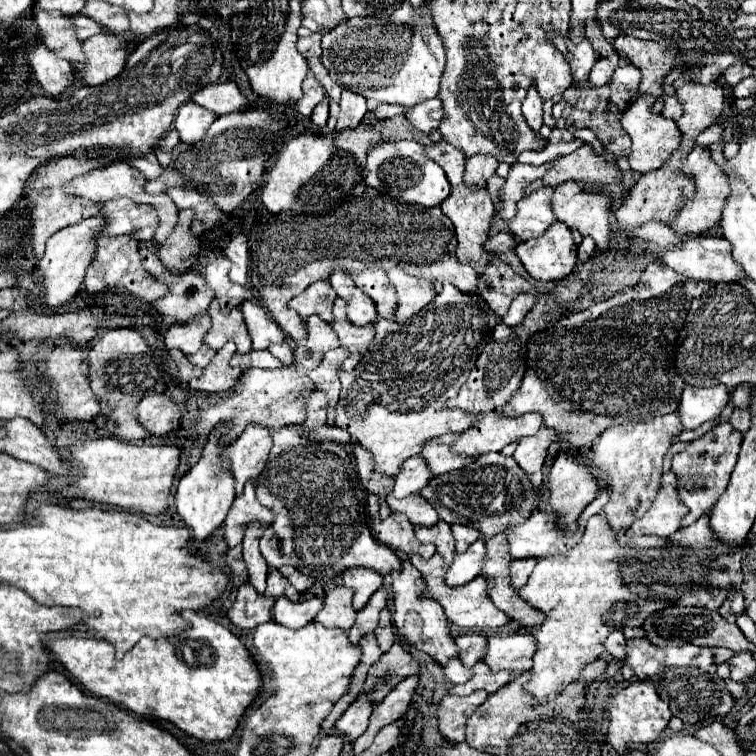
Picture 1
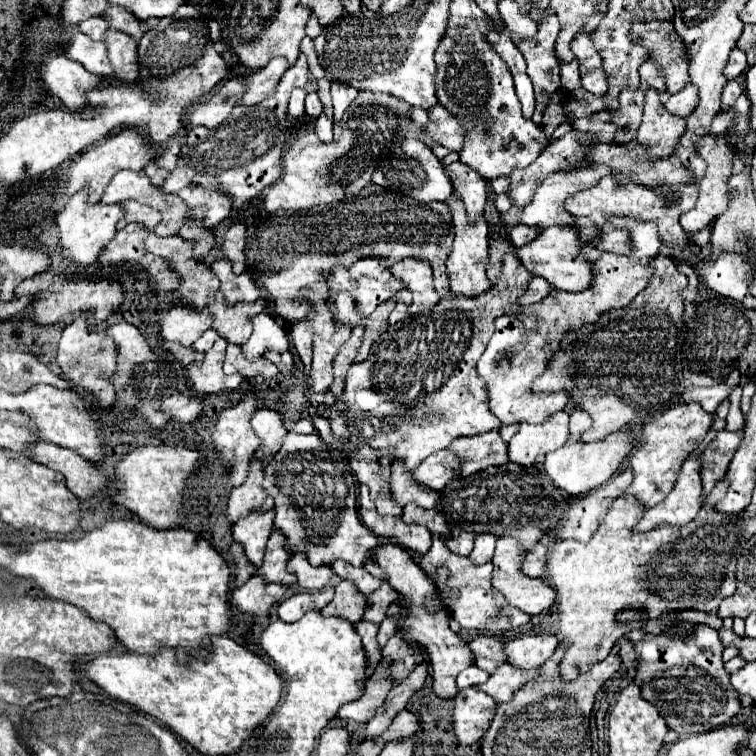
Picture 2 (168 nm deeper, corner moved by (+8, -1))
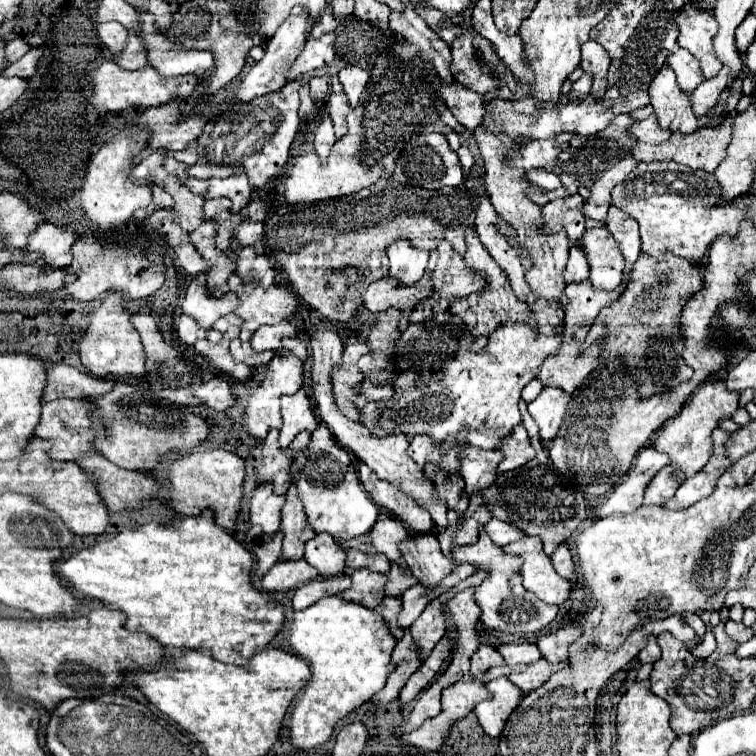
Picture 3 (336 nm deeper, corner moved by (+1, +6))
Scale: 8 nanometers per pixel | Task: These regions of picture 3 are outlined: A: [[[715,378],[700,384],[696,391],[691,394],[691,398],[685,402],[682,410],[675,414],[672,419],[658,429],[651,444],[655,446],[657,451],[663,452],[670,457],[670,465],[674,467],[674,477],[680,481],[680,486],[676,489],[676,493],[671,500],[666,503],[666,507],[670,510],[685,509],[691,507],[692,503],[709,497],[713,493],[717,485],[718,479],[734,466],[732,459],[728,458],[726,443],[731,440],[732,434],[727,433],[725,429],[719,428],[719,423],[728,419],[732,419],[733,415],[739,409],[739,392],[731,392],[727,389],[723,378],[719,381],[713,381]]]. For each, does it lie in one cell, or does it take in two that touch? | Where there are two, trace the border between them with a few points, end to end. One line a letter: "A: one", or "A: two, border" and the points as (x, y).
A: two, border (718, 428), (711, 434), (712, 452), (706, 463), (681, 483)

